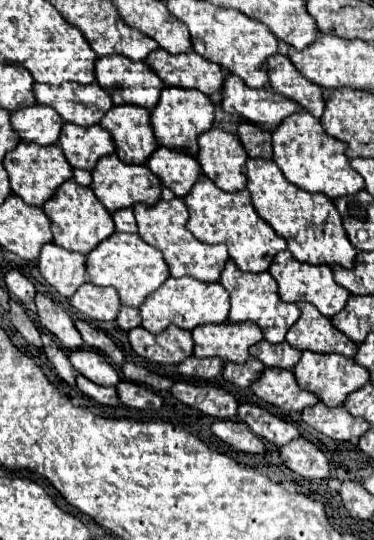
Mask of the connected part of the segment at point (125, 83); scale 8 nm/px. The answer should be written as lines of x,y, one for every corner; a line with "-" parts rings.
108,55
108,57
100,57
96,61
96,81
98,85
110,93
112,101
116,105
124,105
124,103
132,103
138,107
146,107
146,109
154,109
154,105
158,103
160,91
166,87
160,77
142,61
130,61
128,57
122,55

